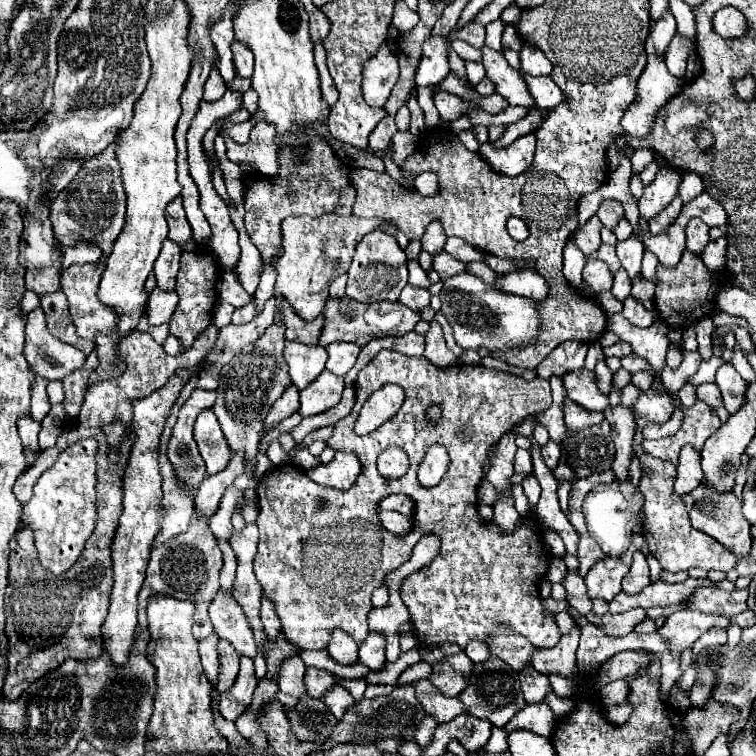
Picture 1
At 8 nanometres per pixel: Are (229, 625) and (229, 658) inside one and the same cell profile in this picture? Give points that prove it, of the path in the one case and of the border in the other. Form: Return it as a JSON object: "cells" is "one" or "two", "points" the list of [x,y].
{"cells":"two","points":[[221,640],[228,640],[234,646],[234,649],[236,649],[240,656]]}

